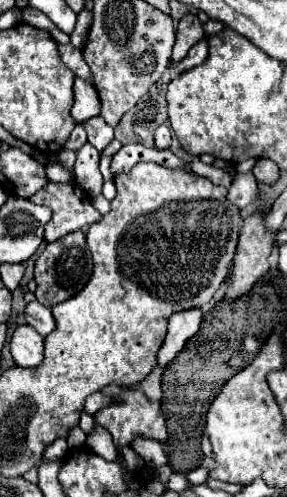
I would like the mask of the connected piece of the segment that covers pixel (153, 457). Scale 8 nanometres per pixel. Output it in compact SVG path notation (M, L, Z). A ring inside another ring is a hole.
M135 439L135 449L133 451L139 453L153 467L169 465L169 459L167 459L167 455L165 455L165 451L161 449L159 443L153 443L153 441L147 441L147 439Z

